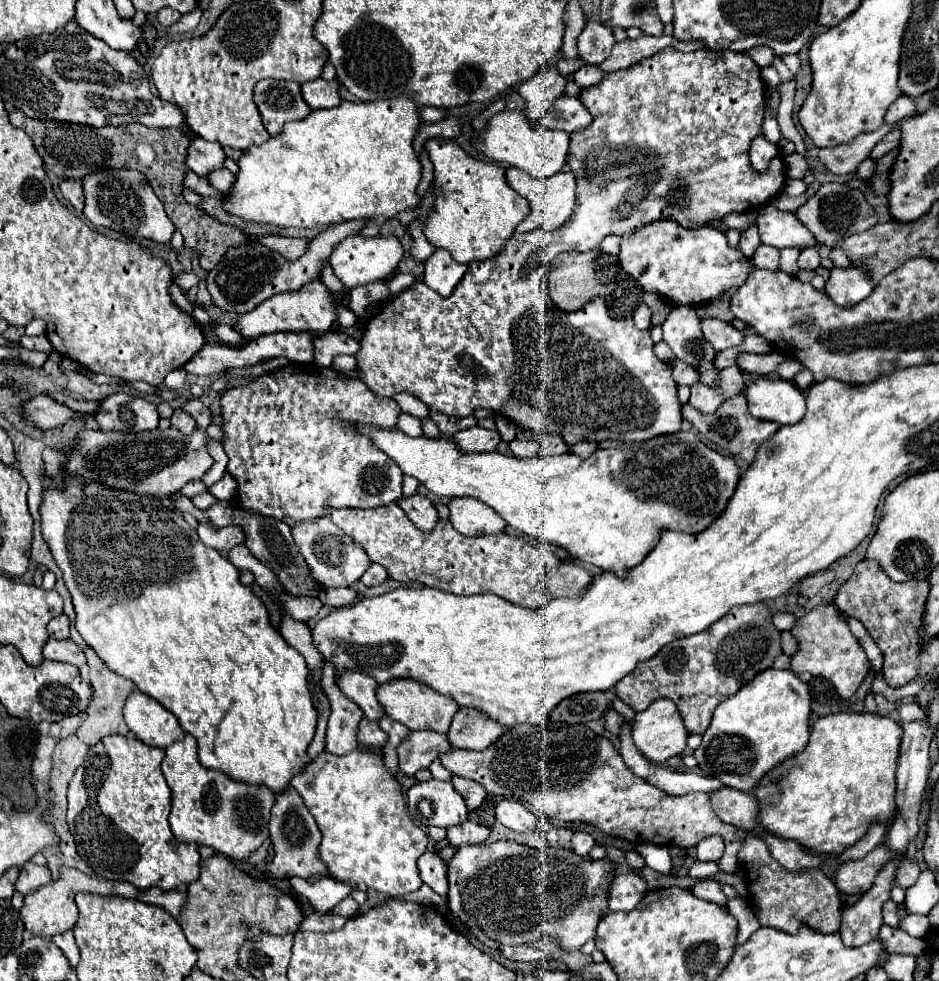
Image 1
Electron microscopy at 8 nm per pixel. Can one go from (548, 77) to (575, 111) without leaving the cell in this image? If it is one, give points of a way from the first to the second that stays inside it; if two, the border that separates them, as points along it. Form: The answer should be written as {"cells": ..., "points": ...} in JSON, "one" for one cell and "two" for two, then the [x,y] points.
{"cells":"two","points":[[538,125],[539,120],[547,113],[547,110],[551,109],[555,100],[564,93]]}

